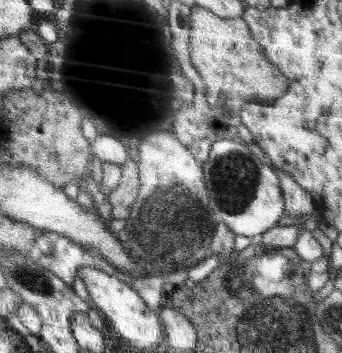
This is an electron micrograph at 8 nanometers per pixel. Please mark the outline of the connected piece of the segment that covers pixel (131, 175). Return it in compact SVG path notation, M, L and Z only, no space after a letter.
M130 160L122 165L124 175L121 184L109 195L112 204L112 216L116 219L128 219L132 215L133 205L140 197L141 163Z

